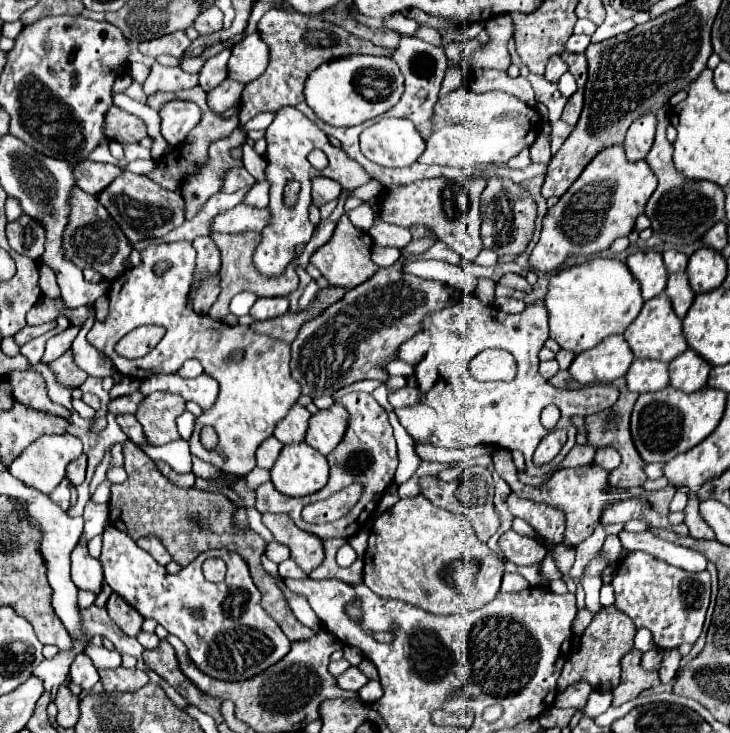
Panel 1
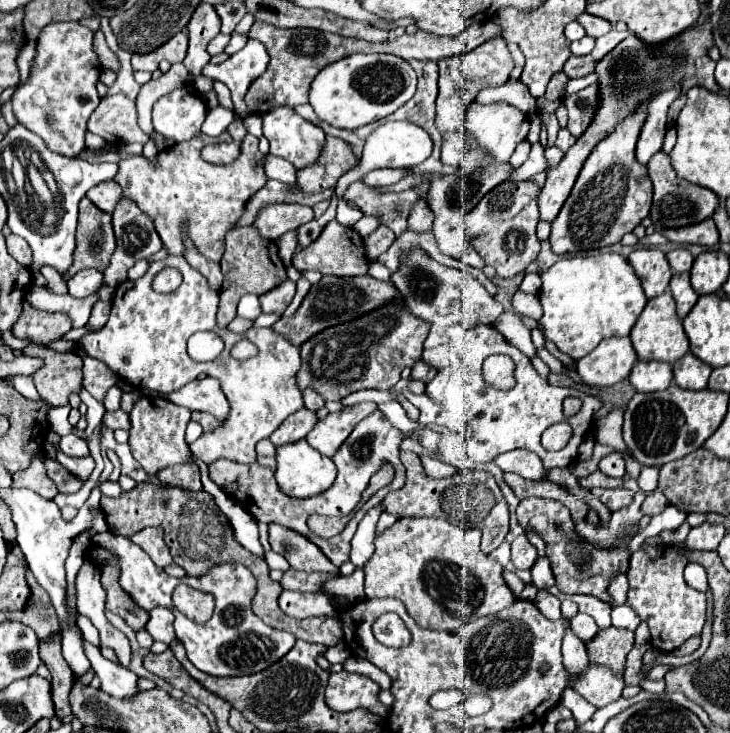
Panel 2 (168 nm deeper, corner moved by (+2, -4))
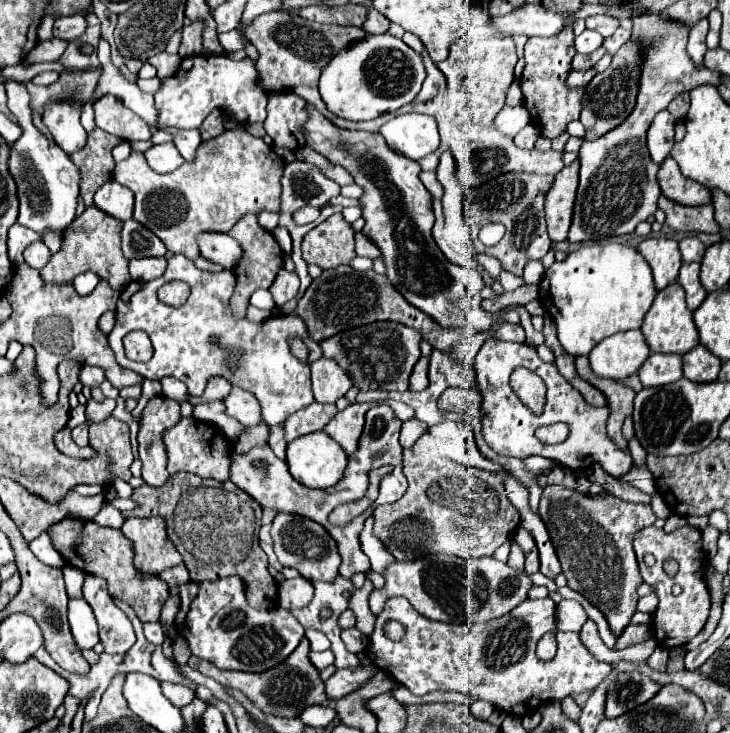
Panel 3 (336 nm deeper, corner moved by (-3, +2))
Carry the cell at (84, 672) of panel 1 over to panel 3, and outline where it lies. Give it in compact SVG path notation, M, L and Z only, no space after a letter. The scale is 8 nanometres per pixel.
M78 597L68 601L68 621L70 621L74 641L82 651L92 649L100 641L94 613L84 599Z

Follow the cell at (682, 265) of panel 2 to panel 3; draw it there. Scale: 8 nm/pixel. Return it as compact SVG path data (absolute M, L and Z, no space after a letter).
M686 237L680 241L680 253L682 253L682 261L692 263L692 261L700 261L704 255L704 245L696 239L696 237Z

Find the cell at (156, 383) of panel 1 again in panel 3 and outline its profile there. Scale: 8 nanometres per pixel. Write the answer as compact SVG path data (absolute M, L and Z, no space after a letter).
M232 387L230 395L224 397L222 403L226 405L226 413L230 417L234 417L236 421L240 421L244 427L252 427L252 425L262 423L260 405L252 393L248 393L240 387Z

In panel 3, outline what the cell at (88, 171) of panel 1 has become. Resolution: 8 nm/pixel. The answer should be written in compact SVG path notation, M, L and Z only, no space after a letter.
M110 179L96 191L94 205L98 209L102 209L104 213L108 213L120 221L126 221L132 217L134 193L130 189L126 189L124 185L120 185L118 181Z

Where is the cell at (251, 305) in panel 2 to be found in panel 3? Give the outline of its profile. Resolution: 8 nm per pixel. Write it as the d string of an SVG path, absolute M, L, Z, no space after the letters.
M258 289L252 297L250 297L250 305L258 307L258 309L264 309L264 311L272 311L274 309L274 301L272 301L272 295L268 289Z

